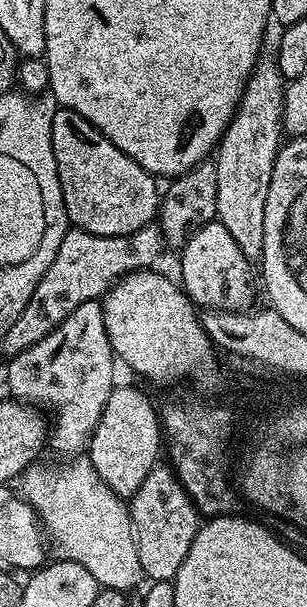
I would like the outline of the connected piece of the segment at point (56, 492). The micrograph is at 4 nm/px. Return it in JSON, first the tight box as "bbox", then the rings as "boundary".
{"bbox":[21,456,144,591],"boundary":[[[86,456],[68,460],[59,470],[38,464],[32,464],[22,474],[21,493],[35,508],[54,552],[56,549],[59,552],[56,554],[64,561],[81,563],[102,588],[131,591],[144,576],[141,559],[137,559],[135,529],[131,526],[128,502],[104,483]]]}

